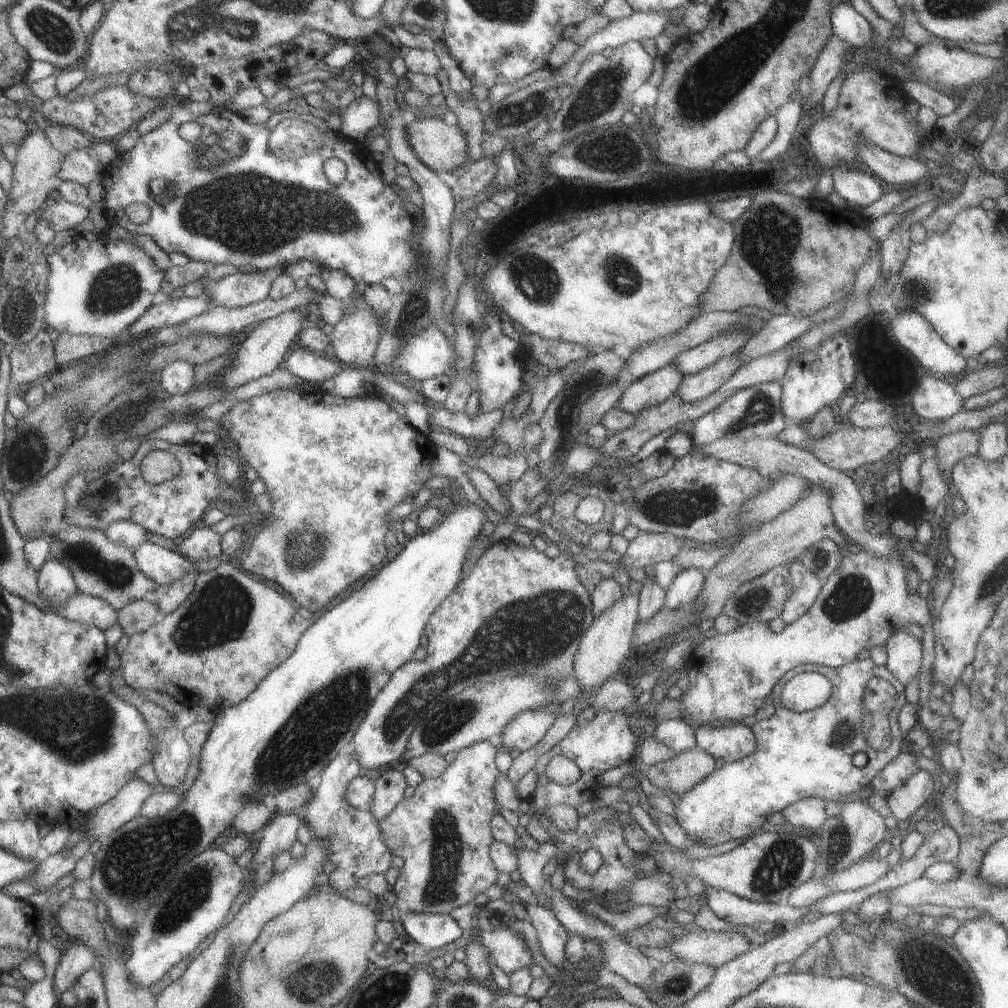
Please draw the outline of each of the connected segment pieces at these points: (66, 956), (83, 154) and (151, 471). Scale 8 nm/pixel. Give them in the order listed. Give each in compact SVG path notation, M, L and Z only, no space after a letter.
M71 942L65 952L61 952L61 958L59 958L59 964L53 972L53 990L55 992L65 992L69 990L69 986L85 972L89 970L91 966L95 966L95 954L93 950L89 950L89 946L85 946L83 942L81 944L75 944Z
M71 150L59 162L57 180L61 182L75 182L87 188L89 182L99 180L99 170L89 150Z
M155 450L141 460L141 478L149 484L167 482L175 474L179 474L179 462L175 462L173 454L169 452Z

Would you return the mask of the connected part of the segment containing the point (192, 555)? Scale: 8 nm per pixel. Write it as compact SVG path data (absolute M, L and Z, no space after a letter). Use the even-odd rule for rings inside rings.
M197 524L191 528L187 536L183 536L177 542L177 552L181 556L187 556L191 562L197 562L201 558L219 558L221 556L221 534L213 532L211 528L205 528L203 524Z

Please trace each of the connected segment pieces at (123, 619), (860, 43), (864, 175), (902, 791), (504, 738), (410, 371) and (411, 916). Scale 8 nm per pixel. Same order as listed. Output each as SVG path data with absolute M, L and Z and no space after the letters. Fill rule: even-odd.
M141 598L119 610L119 628L121 628L123 636L131 638L133 634L147 630L149 626L155 626L163 616L165 614L157 608L155 602Z
M839 4L831 12L831 32L833 38L847 42L853 48L869 48L875 32L865 16L861 16L853 6Z
M837 168L837 170L831 170L829 174L833 178L833 192L851 206L865 208L871 202L879 200L881 196L879 182L867 170Z
M915 770L901 788L895 788L885 800L889 806L889 812L893 818L897 818L899 822L905 822L907 816L911 816L933 792L935 792L935 784L933 784L933 774L927 770Z
M531 710L519 714L509 722L505 734L501 734L501 746L527 752L545 736L545 732L553 726L555 720L557 720L555 714L543 710Z
M429 326L407 340L397 358L397 366L401 366L407 378L419 382L449 374L453 366L451 344L443 332L439 332L439 328Z
M403 910L401 926L409 934L409 938L431 950L451 946L461 936L461 928L449 914L443 916Z

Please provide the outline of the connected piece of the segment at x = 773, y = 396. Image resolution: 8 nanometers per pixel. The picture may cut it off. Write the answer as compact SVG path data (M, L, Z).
M781 382L755 384L755 386L749 386L749 388L735 392L733 396L723 400L717 408L713 408L711 412L703 414L697 422L693 422L693 430L689 432L691 444L695 448L701 448L701 446L707 446L709 442L719 440L723 436L741 438L741 440L751 440L751 438L771 440L771 438L777 438L783 432L783 428L787 426L787 420L781 412L781 394L783 394Z

